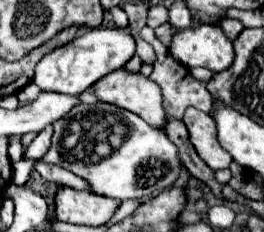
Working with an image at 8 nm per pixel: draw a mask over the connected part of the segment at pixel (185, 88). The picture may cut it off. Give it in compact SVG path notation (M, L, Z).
M144 26L144 28L140 30L140 36L142 36L148 44L152 44L154 50L156 50L156 58L158 58L158 60L156 60L156 64L154 64L154 70L152 70L150 78L162 88L166 114L168 114L168 116L174 116L174 118L182 118L182 114L184 114L184 110L186 110L188 106L194 106L194 108L198 108L198 110L202 110L202 112L210 112L212 96L208 94L208 88L206 88L202 82L198 82L196 78L192 78L190 70L188 70L186 66L182 66L180 62L176 62L176 60L168 54L168 48L154 36L154 30L152 30L152 28Z

